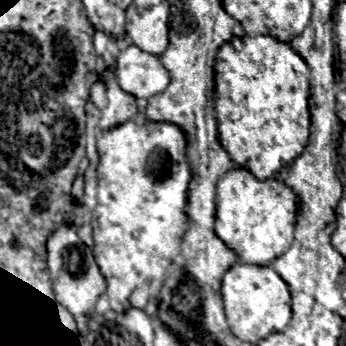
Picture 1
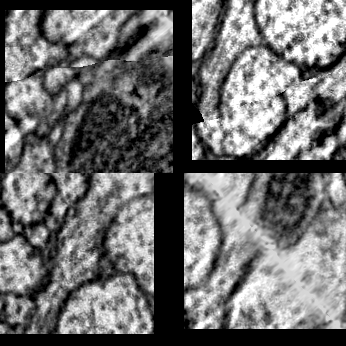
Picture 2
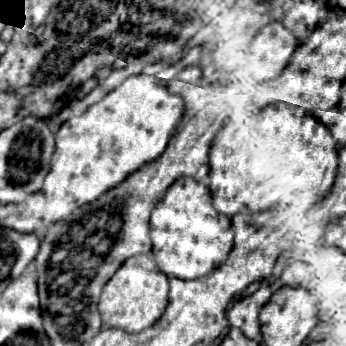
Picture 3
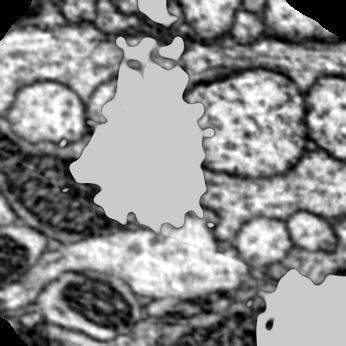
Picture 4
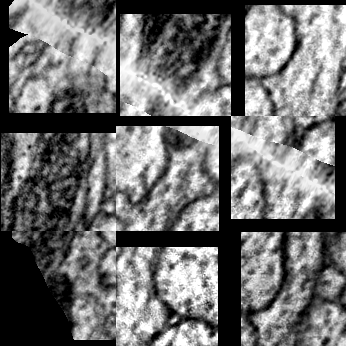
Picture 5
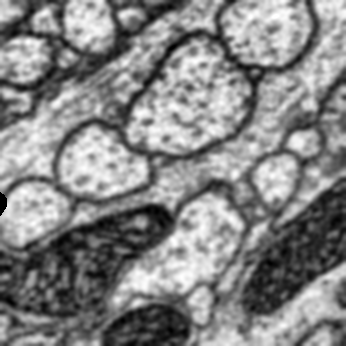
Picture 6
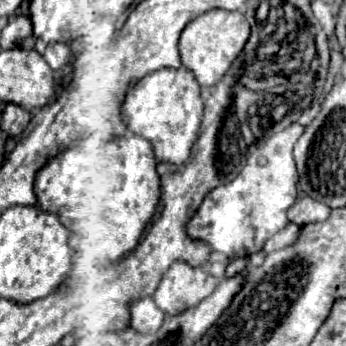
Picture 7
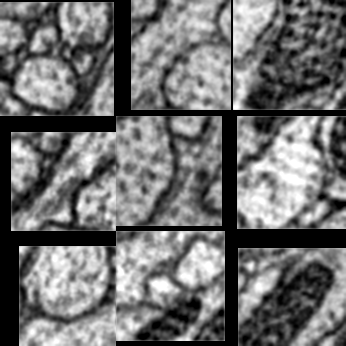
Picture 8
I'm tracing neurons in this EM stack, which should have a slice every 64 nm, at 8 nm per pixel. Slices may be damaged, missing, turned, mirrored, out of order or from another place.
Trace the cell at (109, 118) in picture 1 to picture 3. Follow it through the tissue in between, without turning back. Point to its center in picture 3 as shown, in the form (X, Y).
(191, 73)

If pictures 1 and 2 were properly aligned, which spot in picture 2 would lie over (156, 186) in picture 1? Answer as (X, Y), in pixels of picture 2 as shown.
(258, 303)

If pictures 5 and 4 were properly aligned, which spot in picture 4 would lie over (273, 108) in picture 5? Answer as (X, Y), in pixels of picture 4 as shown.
(107, 82)

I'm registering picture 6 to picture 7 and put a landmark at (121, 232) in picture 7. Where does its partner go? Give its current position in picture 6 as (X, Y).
(219, 121)

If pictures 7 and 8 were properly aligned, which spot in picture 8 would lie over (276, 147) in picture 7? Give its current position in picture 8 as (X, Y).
(305, 127)

